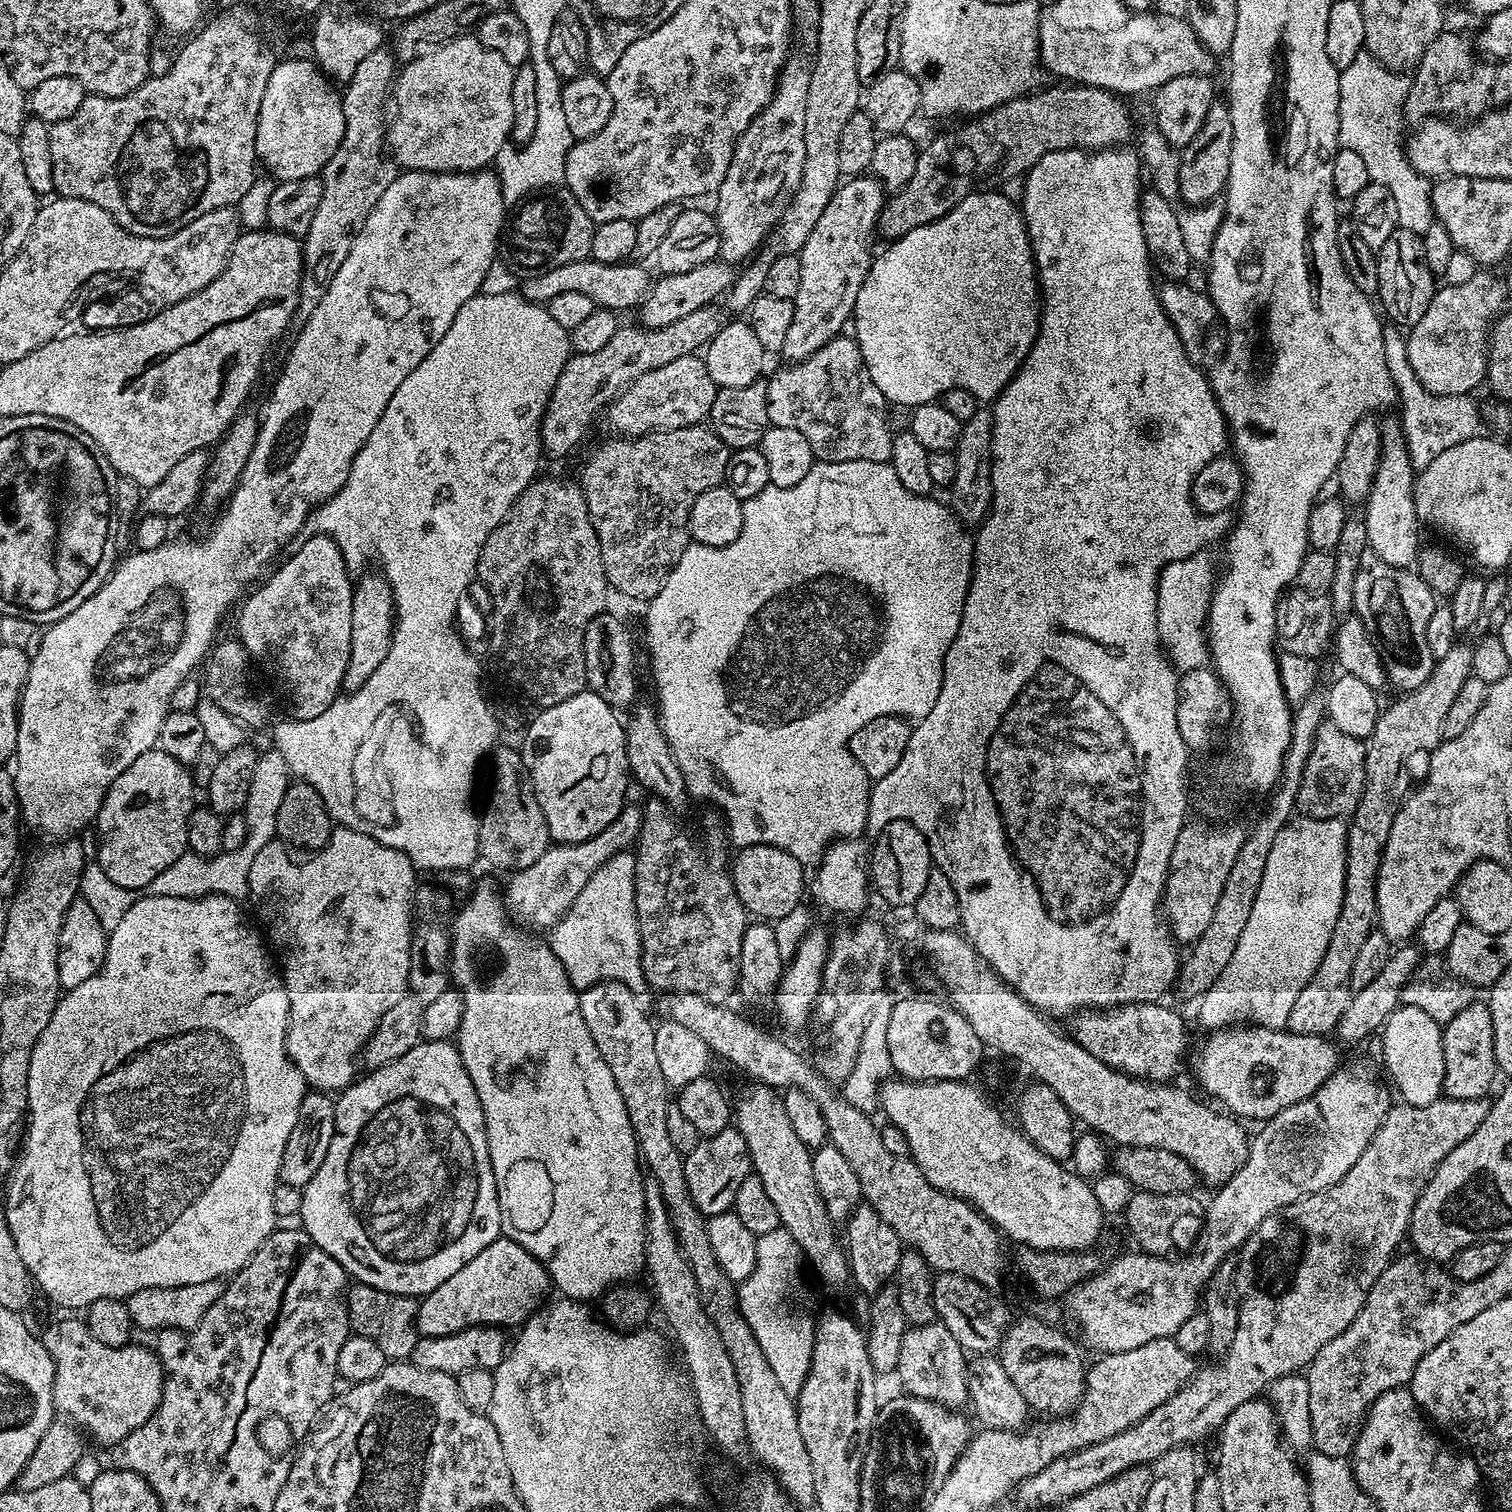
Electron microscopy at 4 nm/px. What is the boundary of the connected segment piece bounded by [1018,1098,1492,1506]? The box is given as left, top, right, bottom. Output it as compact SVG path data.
M1439 1098L1426 1106L1414 1106L1405 1102L1397 1103L1393 1103L1389 1107L1388 1116L1382 1122L1382 1126L1374 1134L1374 1138L1370 1138L1366 1150L1362 1150L1362 1158L1358 1158L1358 1162L1354 1162L1354 1166L1350 1166L1350 1170L1346 1170L1346 1174L1337 1184L1324 1188L1320 1192L1315 1192L1312 1196L1305 1196L1304 1199L1298 1202L1282 1206L1277 1212L1270 1214L1270 1218L1266 1218L1262 1222L1262 1226L1258 1226L1258 1230L1254 1234L1250 1234L1250 1238L1239 1249L1238 1257L1240 1256L1240 1260L1237 1259L1235 1261L1236 1275L1234 1277L1236 1295L1240 1305L1238 1330L1234 1334L1234 1342L1230 1342L1230 1350L1222 1358L1221 1364L1224 1365L1221 1368L1201 1367L1188 1379L1186 1386L1182 1386L1182 1390L1178 1390L1178 1394L1174 1394L1174 1398L1166 1398L1166 1402L1162 1402L1162 1406L1158 1406L1158 1410L1146 1414L1146 1418L1142 1418L1134 1426L1130 1426L1130 1430L1122 1430L1122 1434L1114 1434L1114 1438L1106 1438L1106 1442L1098 1442L1094 1446L1086 1446L1080 1452L1071 1452L1068 1456L1058 1458L1054 1462L1050 1462L1050 1466L1046 1466L1046 1470L1034 1474L1029 1480L1022 1481L1018 1486L1018 1493L1020 1492L1022 1503L1045 1504L1045 1506L1061 1504L1068 1500L1069 1497L1077 1496L1078 1493L1090 1490L1094 1486L1117 1476L1122 1470L1151 1465L1152 1461L1158 1459L1162 1454L1166 1454L1166 1450L1170 1450L1174 1446L1179 1444L1195 1445L1197 1443L1195 1440L1202 1439L1212 1427L1213 1431L1213 1429L1223 1425L1226 1422L1226 1418L1230 1418L1230 1414L1234 1410L1238 1410L1238 1406L1242 1406L1242 1402L1257 1399L1278 1378L1290 1376L1307 1369L1313 1358L1318 1354L1318 1350L1322 1350L1322 1346L1326 1346L1326 1342L1338 1338L1338 1334L1342 1334L1342 1330L1346 1330L1346 1326L1350 1326L1350 1322L1354 1322L1354 1318L1362 1310L1362 1306L1366 1302L1374 1282L1378 1282L1382 1270L1386 1270L1386 1266L1391 1264L1397 1255L1398 1249L1396 1247L1402 1242L1405 1243L1412 1211L1418 1202L1421 1190L1428 1185L1428 1179L1432 1177L1438 1165L1444 1161L1446 1154L1450 1154L1450 1150L1454 1150L1454 1146L1466 1142L1466 1138L1470 1138L1470 1134L1474 1134L1474 1130L1478 1130L1478 1126L1482 1126L1486 1114L1492 1108L1492 1100L1488 1098L1483 1100L1449 1100L1447 1098Z

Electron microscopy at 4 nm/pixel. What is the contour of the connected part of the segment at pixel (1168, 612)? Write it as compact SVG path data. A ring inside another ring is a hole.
M1200 556L1194 557L1193 560L1174 560L1165 563L1164 567L1159 569L1156 590L1158 640L1166 649L1167 659L1181 673L1203 668L1209 663L1210 649L1206 625L1213 591L1212 568Z

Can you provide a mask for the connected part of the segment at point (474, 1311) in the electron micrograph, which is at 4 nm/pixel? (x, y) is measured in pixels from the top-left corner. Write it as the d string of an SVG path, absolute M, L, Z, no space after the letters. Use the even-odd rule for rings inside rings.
M501 1238L490 1242L482 1254L474 1254L442 1286L419 1301L416 1330L420 1336L445 1336L467 1328L523 1325L545 1303L550 1281L548 1272L518 1242Z

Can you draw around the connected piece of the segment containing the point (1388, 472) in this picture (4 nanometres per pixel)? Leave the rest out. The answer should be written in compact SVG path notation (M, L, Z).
M1399 419L1379 421L1380 425L1380 457L1378 470L1374 478L1374 486L1370 490L1366 503L1362 508L1362 518L1366 522L1368 547L1378 554L1382 562L1390 562L1390 566L1412 568L1417 563L1422 541L1420 529L1422 523L1415 508L1414 469L1408 453L1407 440L1404 437L1404 425Z

